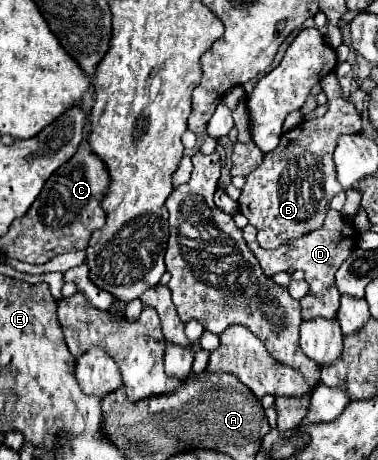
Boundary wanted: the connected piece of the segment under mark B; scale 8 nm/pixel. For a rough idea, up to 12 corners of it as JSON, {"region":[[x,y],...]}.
{"region":[[336,73],[326,115],[284,133],[240,213],[276,249],[318,229],[342,191],[332,151],[362,117]]}

